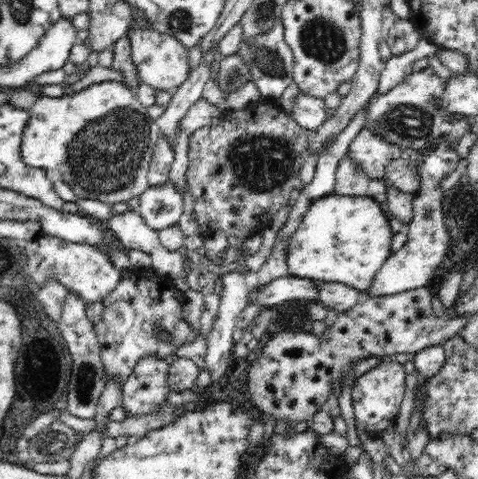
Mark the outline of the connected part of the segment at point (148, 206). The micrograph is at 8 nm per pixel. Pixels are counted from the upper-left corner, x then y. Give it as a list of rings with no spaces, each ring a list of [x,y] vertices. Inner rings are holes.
[[[172,179],[159,185],[149,185],[139,196],[135,210],[150,228],[162,230],[177,225],[184,212],[184,201],[178,185]]]

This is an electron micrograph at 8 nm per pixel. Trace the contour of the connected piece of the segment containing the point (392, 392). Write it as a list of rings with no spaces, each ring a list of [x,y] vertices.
[[[382,356],[376,366],[358,378],[351,391],[352,408],[355,416],[355,426],[360,427],[372,436],[388,428],[396,422],[400,402],[406,396],[406,372],[403,364],[399,364],[394,356]]]

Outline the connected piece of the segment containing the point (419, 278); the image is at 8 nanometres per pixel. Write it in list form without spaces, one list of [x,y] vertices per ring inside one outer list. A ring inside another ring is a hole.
[[[442,133],[435,141],[433,147],[427,151],[421,149],[403,149],[401,157],[412,161],[416,167],[419,178],[418,188],[412,193],[412,216],[407,222],[408,233],[405,244],[396,252],[393,252],[386,262],[380,267],[372,280],[370,294],[372,297],[384,297],[388,295],[406,292],[430,286],[436,268],[446,258],[450,248],[450,233],[444,222],[444,189],[442,180],[456,170],[461,157],[456,147],[448,143],[448,134]]]

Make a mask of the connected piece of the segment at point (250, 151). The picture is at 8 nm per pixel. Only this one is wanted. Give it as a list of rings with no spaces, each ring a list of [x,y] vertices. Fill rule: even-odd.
[[[248,103],[246,108],[225,113],[218,126],[206,126],[189,136],[186,178],[193,194],[193,209],[198,224],[203,221],[210,230],[222,230],[226,236],[244,238],[261,232],[283,205],[292,190],[304,190],[300,177],[304,160],[310,156],[310,129],[288,118],[272,105]]]

